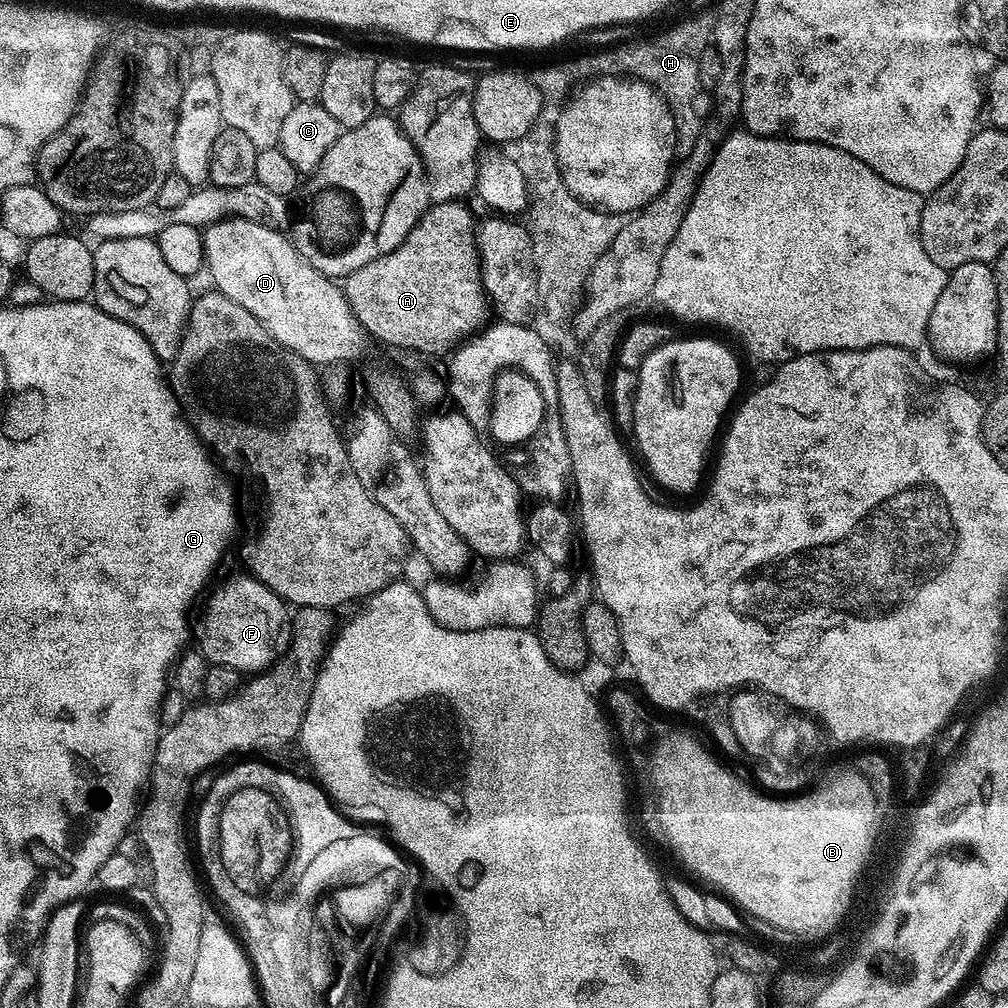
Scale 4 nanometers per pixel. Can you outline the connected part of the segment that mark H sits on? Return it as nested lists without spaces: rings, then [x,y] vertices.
[[[710,12],[697,13],[692,20],[678,23],[656,40],[628,40],[593,51],[588,57],[560,62],[542,68],[532,74],[532,79],[545,96],[567,97],[574,84],[579,85],[601,76],[623,76],[641,80],[658,89],[673,112],[676,126],[676,150],[679,157],[689,156],[703,139],[704,124],[699,112],[694,109],[694,100],[702,89],[700,62],[711,47],[715,15]]]

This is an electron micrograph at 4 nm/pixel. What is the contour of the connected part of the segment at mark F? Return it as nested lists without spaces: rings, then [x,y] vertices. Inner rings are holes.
[[[251,574],[228,576],[208,596],[208,613],[200,624],[198,651],[209,665],[230,666],[241,674],[255,674],[268,668],[287,648],[292,637],[290,608]]]

